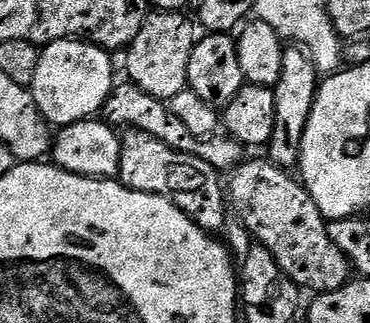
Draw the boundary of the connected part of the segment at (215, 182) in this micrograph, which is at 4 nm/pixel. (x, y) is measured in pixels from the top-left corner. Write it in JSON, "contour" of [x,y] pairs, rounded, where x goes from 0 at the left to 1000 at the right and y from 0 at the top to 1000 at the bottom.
{"contour":[[[346,399],[327,415],[327,427],[319,548],[332,573],[368,591],[432,604],[486,641],[486,653],[497,653],[497,666],[516,672],[543,709],[581,728],[597,724],[597,709],[611,697],[616,598],[589,526],[530,480],[465,467],[454,443],[432,443],[432,430],[422,430],[422,418],[400,418],[400,406]]]}

